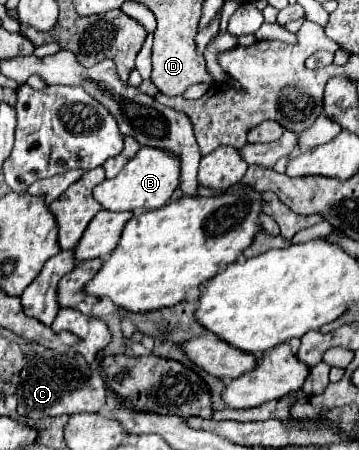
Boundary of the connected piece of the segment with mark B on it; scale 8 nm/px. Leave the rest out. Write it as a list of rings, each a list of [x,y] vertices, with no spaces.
[[[140,147],[138,153],[126,163],[126,167],[114,177],[94,187],[94,199],[108,211],[134,211],[134,209],[158,209],[166,205],[180,185],[180,159],[172,151],[156,147]]]

